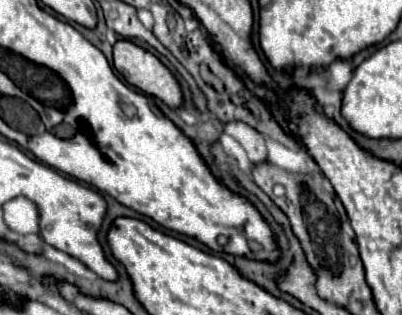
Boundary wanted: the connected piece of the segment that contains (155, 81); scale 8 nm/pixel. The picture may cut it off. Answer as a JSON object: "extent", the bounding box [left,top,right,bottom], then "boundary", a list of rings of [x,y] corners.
{"extent":[113,39,183,109],"boundary":[[[121,39],[113,45],[113,65],[127,83],[161,99],[171,109],[183,107],[183,91],[175,75],[143,47]]]}

